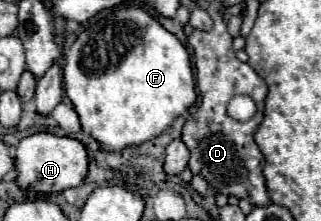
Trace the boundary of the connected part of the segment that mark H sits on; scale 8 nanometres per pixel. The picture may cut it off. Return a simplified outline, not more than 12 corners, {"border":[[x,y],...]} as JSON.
{"border":[[26,136],[16,184],[52,194],[80,186],[88,150],[70,136]]}

